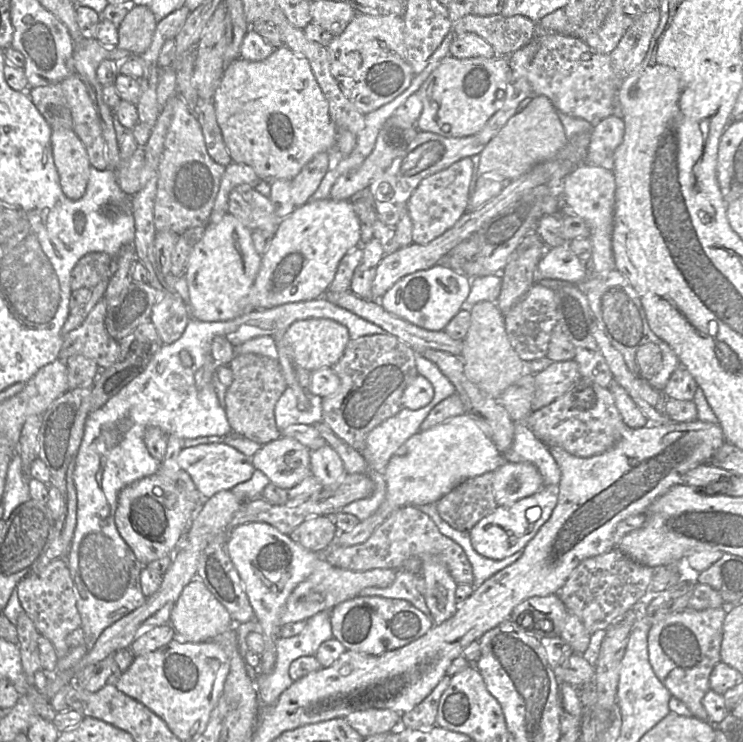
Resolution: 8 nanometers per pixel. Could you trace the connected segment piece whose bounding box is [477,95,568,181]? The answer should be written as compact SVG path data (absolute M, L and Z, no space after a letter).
M535 95L524 109L508 119L481 151L478 177L487 172L495 172L511 181L536 164L552 158L567 141L564 127L552 102L544 95Z

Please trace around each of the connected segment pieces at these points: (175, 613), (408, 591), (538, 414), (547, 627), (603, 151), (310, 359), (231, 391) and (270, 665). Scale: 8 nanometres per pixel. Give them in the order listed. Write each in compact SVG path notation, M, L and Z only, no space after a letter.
M198 577L193 578L183 588L171 610L170 624L174 628L177 637L191 643L211 641L218 634L234 627L233 619L227 609L215 598Z
M399 569L394 582L385 588L368 587L362 589L358 596L380 596L384 598L403 599L431 618L424 596L419 593L414 584L415 574L411 571Z
M579 378L566 393L551 404L533 411L525 424L547 447L560 447L581 458L606 452L621 439L628 428L616 408L610 389L586 378Z
M558 595L533 596L519 603L509 619L540 640L560 636L568 610Z
M611 114L596 123L590 131L591 142L585 163L613 171L613 155L623 140L624 131L624 120L616 114Z
M325 318L295 321L284 331L283 338L285 344L291 348L294 363L310 372L334 366L342 357L350 340L347 327Z
M253 353L237 354L229 364L233 372L232 384L227 387L225 396L225 413L235 435L241 435L260 445L278 439L281 435L275 423L275 405L287 388L278 360Z
M250 522L235 527L227 535L227 548L264 639L265 648L260 654L258 674L270 674L276 663L282 609L296 586L313 572L322 554L302 547L290 536L263 522Z

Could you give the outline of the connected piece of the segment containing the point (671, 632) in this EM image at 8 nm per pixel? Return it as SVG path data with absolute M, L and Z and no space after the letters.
M727 606L694 610L685 608L648 628L648 657L656 677L671 696L682 701L692 716L708 721L702 700L709 687L710 674L720 659L723 622Z

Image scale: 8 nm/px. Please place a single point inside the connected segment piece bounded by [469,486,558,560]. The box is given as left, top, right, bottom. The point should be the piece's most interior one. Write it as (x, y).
(508, 529)

